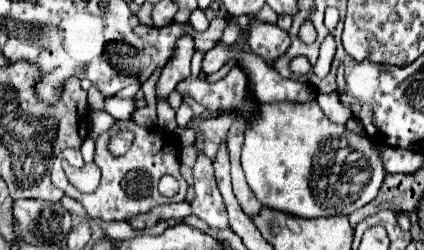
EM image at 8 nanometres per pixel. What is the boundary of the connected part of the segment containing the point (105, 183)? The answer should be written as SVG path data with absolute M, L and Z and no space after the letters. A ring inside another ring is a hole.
M128 119L128 121L116 121L112 125L110 131L106 131L96 137L96 155L94 155L96 165L100 167L100 185L96 187L94 193L86 195L80 193L78 189L70 187L66 191L68 197L80 201L86 209L86 213L92 219L102 219L102 221L126 221L132 215L138 213L146 213L152 207L160 205L160 203L180 203L186 199L186 181L180 175L180 145L178 141L168 133L164 133L162 129L158 129L156 125L152 127L142 127L136 121ZM118 129L132 129L134 131L134 143L130 147L130 151L122 157L112 157L108 151L108 141L114 133L118 133ZM162 175L172 175L180 181L180 193L172 199L162 197L158 193L158 181Z

